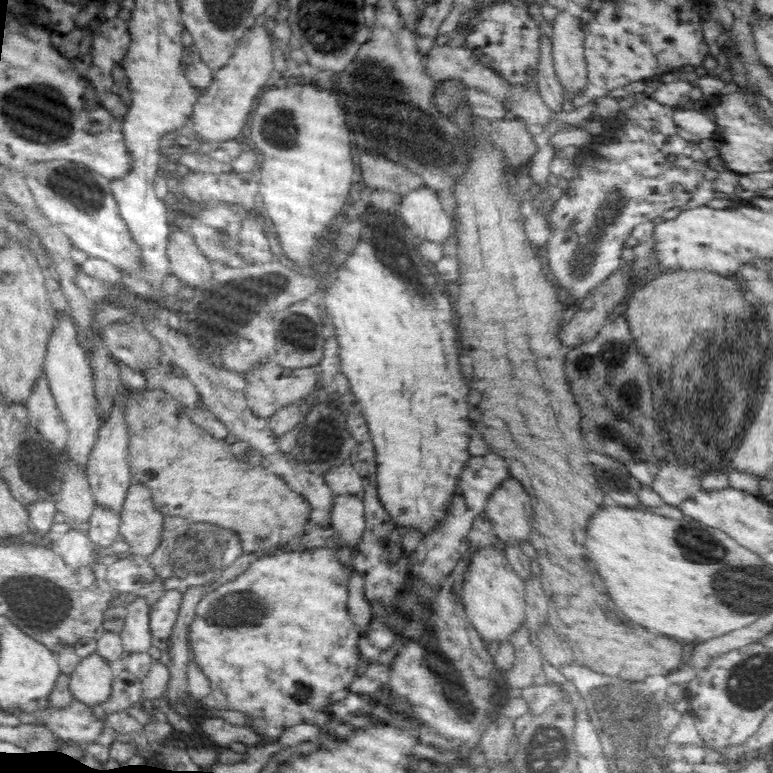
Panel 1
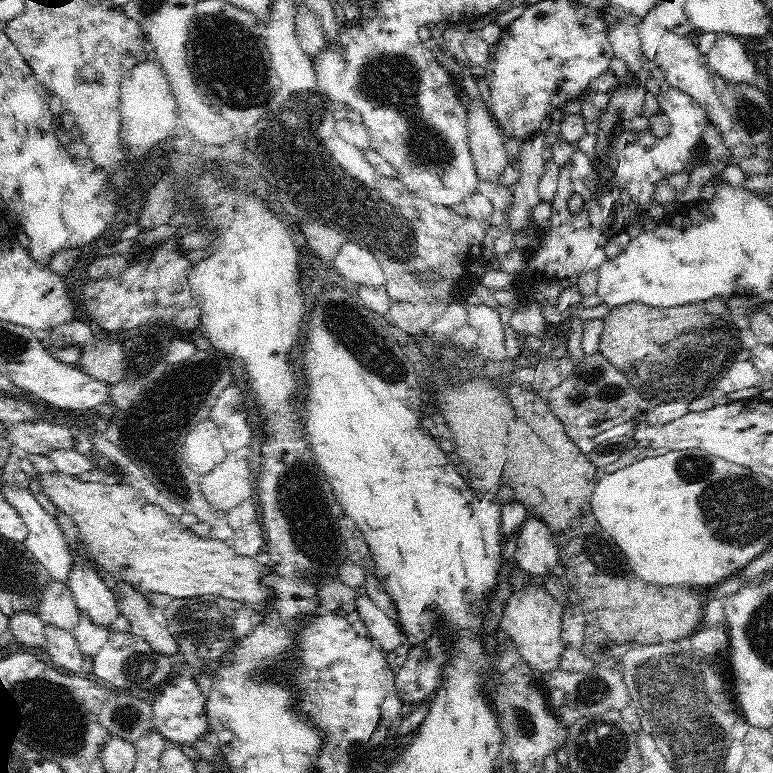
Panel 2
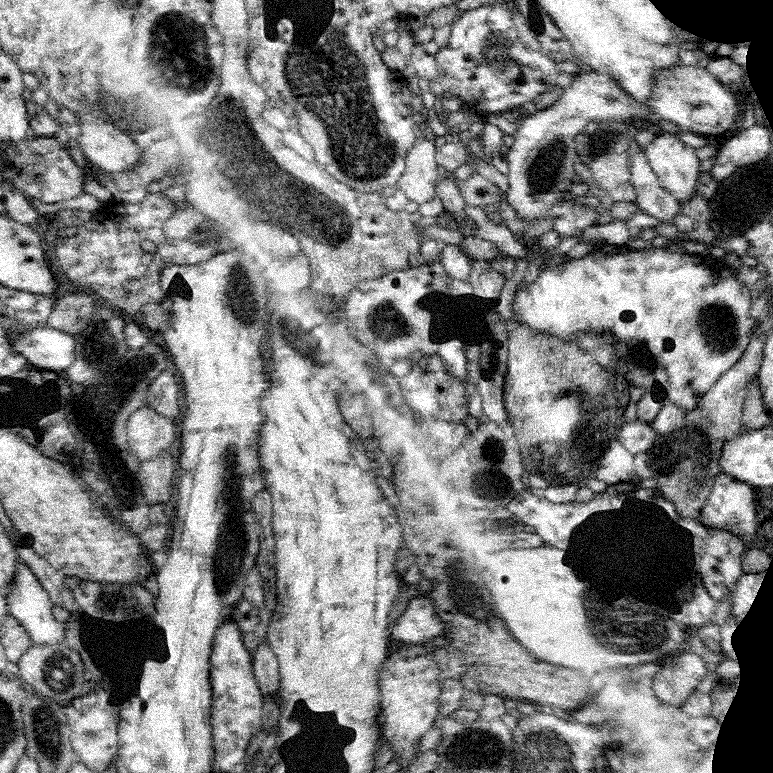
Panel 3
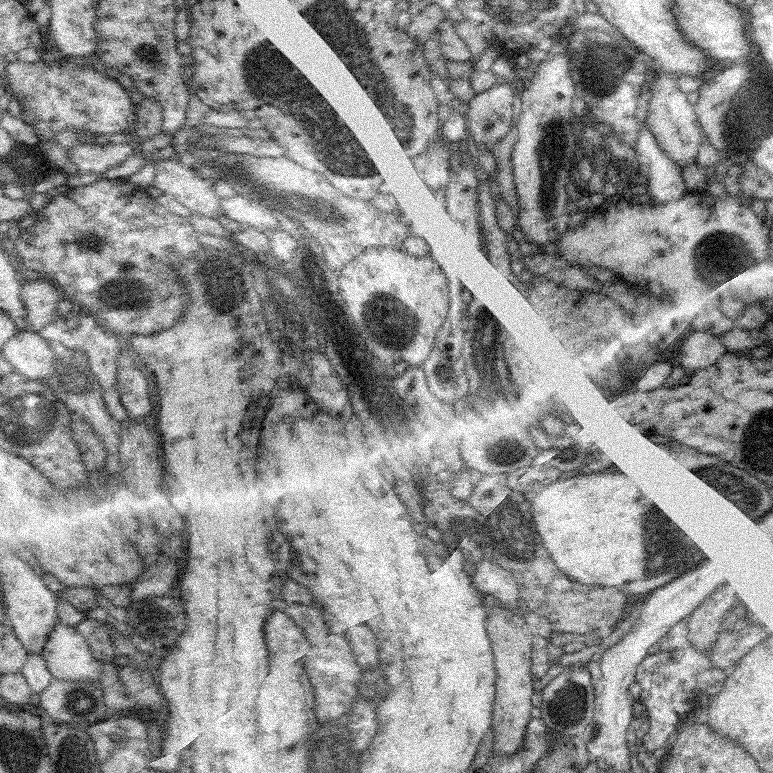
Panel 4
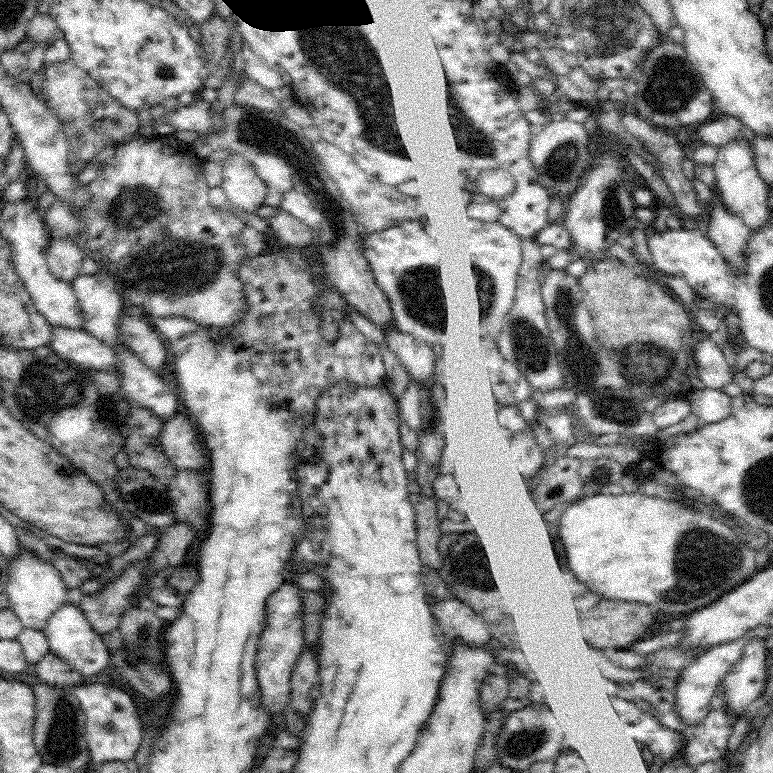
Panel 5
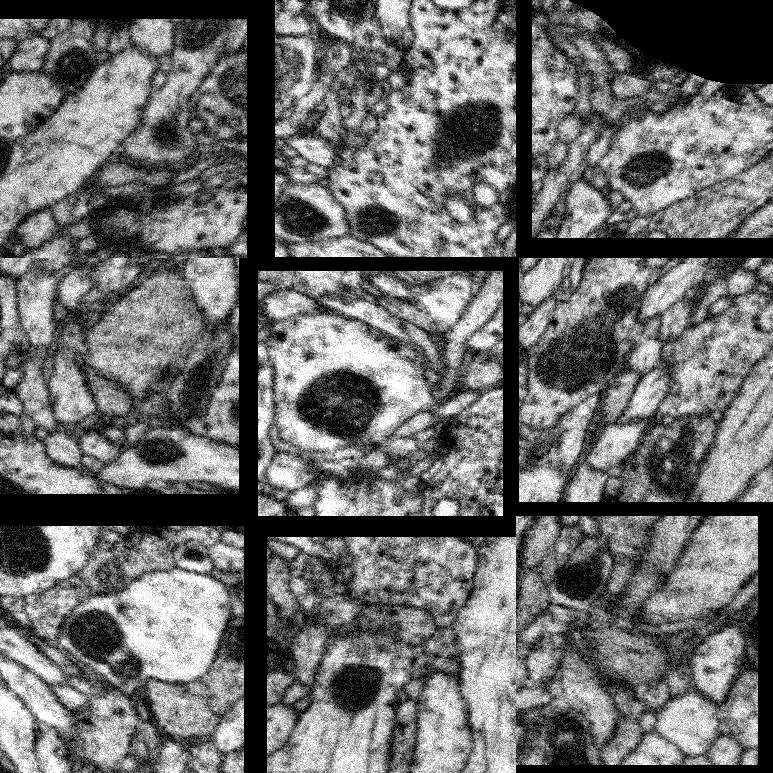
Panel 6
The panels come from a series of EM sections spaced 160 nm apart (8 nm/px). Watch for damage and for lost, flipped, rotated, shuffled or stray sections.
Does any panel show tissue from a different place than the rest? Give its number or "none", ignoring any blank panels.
none

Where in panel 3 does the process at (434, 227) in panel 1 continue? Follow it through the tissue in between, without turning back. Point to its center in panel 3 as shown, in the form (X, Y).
(285, 245)

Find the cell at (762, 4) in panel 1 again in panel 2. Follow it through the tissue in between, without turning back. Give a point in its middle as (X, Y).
(655, 30)

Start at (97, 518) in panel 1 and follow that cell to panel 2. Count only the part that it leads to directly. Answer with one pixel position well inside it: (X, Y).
(92, 637)

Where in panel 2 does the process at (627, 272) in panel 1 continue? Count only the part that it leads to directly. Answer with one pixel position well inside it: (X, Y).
(547, 375)

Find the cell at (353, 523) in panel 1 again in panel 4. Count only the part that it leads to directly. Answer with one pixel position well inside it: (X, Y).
(363, 640)

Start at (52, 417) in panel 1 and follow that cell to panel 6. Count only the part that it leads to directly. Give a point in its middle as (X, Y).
(720, 659)

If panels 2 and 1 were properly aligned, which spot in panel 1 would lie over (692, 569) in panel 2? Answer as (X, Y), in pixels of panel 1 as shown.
(680, 625)

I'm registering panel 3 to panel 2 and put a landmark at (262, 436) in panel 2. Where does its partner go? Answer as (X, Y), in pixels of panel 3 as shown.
(202, 415)

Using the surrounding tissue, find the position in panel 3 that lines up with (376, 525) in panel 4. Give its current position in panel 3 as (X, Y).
(360, 539)

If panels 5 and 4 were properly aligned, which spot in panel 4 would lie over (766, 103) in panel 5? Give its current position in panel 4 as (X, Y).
(699, 72)

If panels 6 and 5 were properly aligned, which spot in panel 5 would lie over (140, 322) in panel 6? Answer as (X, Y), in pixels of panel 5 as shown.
(637, 290)

